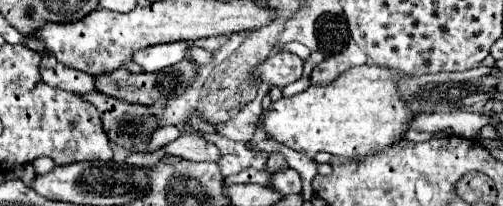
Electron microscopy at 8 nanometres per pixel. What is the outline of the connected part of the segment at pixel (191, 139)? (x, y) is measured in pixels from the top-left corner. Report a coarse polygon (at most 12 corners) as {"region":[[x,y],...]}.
{"region":[[181,134],[163,146],[183,160],[215,162],[219,148],[199,134]]}

